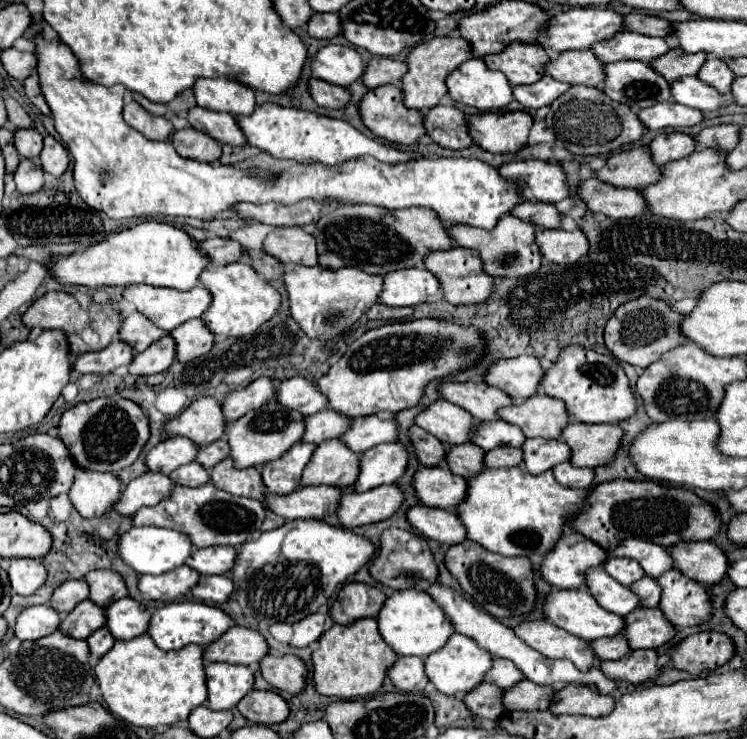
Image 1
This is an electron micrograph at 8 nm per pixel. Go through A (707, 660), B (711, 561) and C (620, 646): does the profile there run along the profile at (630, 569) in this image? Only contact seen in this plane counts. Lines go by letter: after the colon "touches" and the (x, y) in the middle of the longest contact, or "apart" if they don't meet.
A: apart
B: apart
C: apart

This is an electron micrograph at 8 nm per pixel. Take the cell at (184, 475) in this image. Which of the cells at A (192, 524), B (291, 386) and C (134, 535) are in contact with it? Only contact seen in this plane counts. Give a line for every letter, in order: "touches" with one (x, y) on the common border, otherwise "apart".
A: touches (190, 486)
B: apart
C: apart

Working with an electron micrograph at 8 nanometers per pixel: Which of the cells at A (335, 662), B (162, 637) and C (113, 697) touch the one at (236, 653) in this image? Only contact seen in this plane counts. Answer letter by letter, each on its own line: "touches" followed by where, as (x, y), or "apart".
A: apart
B: touches (220, 636)
C: touches (202, 654)

